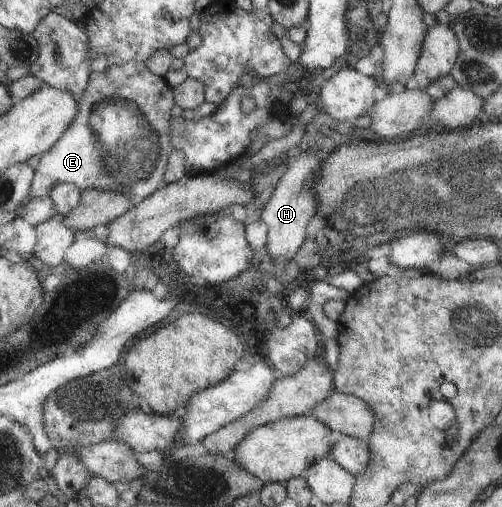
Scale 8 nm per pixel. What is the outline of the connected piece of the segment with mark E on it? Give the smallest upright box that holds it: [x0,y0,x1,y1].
[20,61,173,205]

